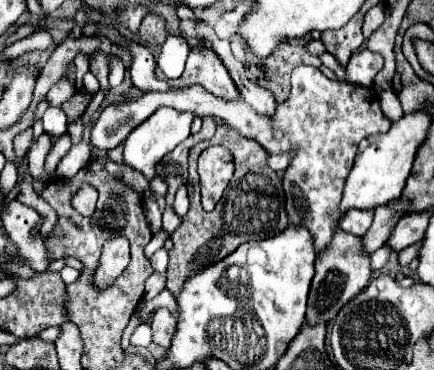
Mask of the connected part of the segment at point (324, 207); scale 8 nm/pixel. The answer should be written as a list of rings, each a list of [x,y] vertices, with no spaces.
[[[297,65],[291,73],[291,93],[281,105],[277,105],[273,117],[259,115],[241,97],[227,101],[205,91],[203,87],[169,89],[161,93],[155,91],[143,93],[139,99],[133,101],[109,103],[107,107],[103,107],[97,123],[91,129],[91,145],[101,151],[115,149],[137,125],[141,125],[159,107],[165,105],[177,111],[193,111],[199,117],[211,115],[215,119],[221,119],[233,129],[241,131],[241,135],[257,139],[271,155],[295,151],[295,157],[285,169],[283,177],[287,197],[285,203],[289,223],[309,227],[311,235],[315,237],[315,251],[321,251],[329,245],[329,239],[339,225],[337,203],[341,203],[345,175],[349,175],[353,167],[359,141],[373,133],[387,133],[391,127],[391,121],[383,115],[379,97],[371,87],[339,83],[327,79],[317,67]]]

